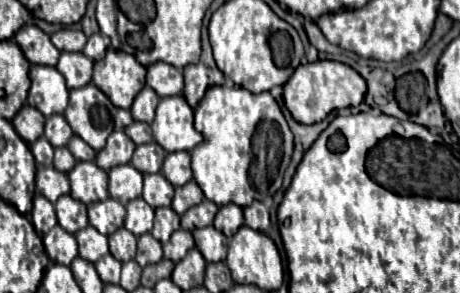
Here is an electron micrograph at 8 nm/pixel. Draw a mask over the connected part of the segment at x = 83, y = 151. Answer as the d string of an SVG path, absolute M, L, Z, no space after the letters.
M73 136L73 138L69 140L67 148L71 150L71 154L73 154L77 160L95 160L95 156L97 156L97 152L95 152L87 142L83 142L79 136Z

